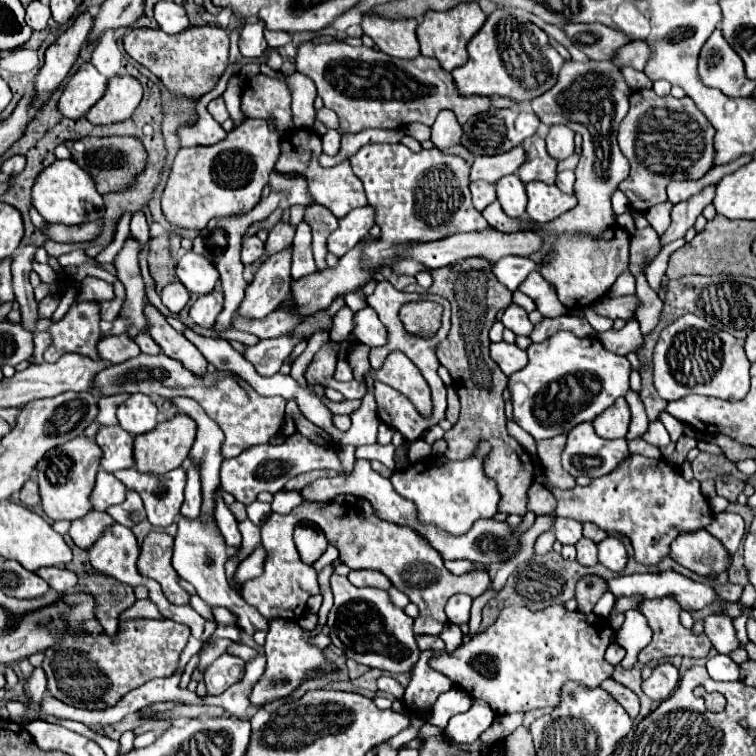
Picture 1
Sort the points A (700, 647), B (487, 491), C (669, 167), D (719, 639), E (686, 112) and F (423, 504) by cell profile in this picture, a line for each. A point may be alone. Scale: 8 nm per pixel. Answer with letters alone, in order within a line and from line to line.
A
B F
C E
D

